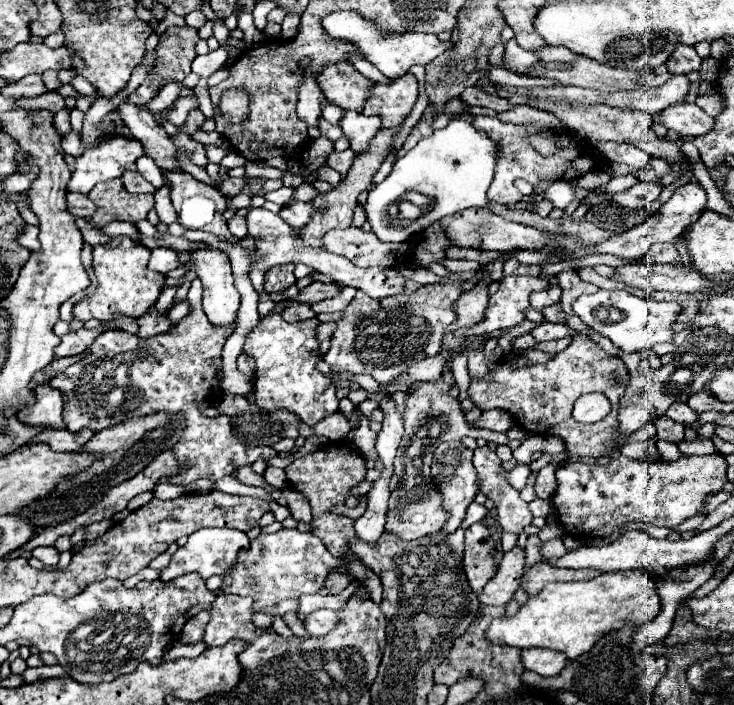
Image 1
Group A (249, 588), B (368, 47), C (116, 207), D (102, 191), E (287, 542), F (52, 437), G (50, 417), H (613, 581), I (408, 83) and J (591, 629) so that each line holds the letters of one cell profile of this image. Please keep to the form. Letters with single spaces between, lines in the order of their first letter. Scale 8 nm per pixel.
A E
B
C D
F
G
H J
I

